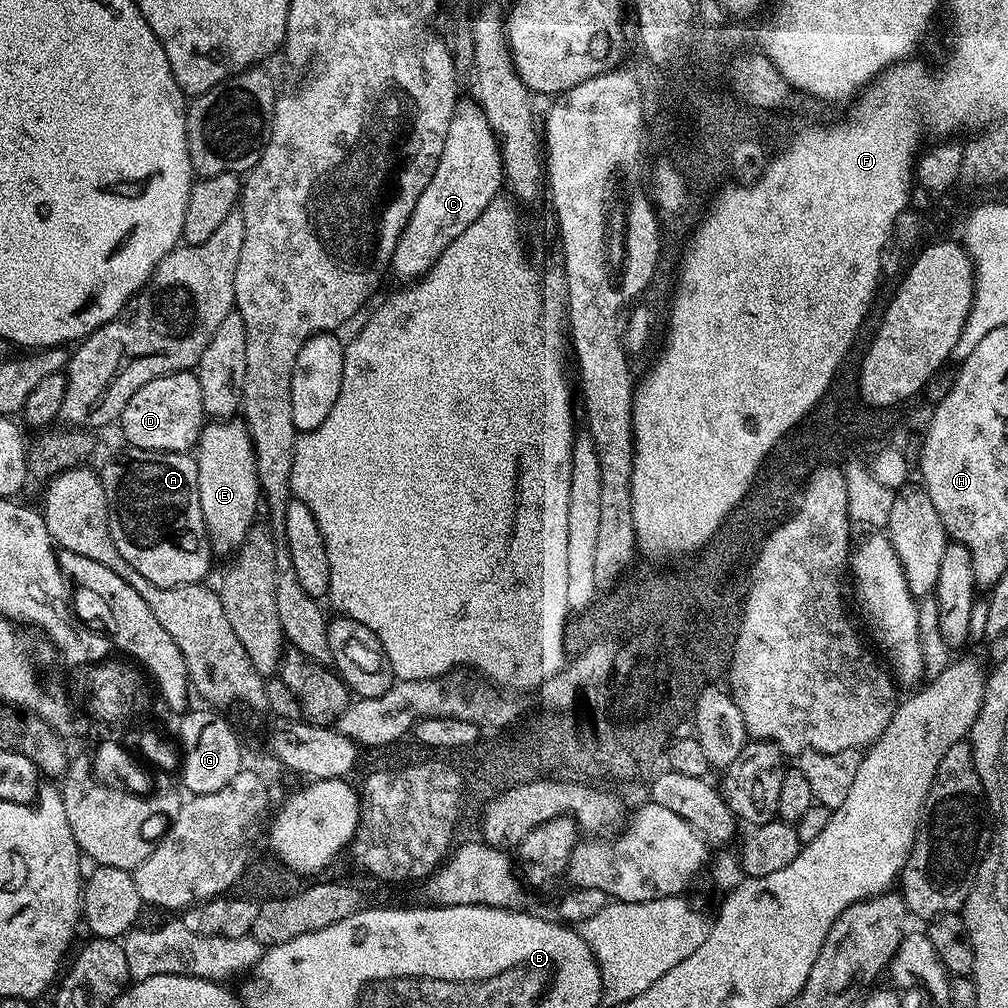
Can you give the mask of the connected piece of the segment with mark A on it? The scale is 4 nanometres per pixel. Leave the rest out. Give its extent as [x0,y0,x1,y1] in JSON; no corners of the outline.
[102,447,214,588]

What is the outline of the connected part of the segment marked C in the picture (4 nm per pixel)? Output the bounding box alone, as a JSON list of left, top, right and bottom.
[390,99,505,281]

